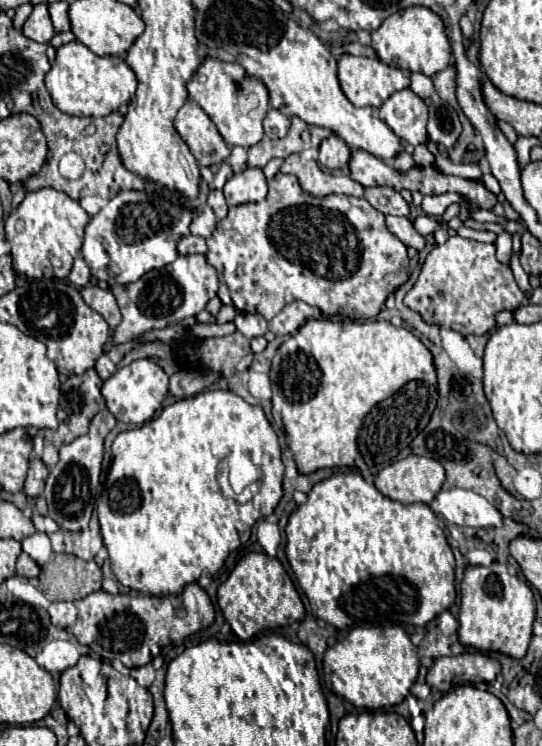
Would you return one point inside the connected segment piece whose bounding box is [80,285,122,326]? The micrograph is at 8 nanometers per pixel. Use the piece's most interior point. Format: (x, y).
(101, 300)

